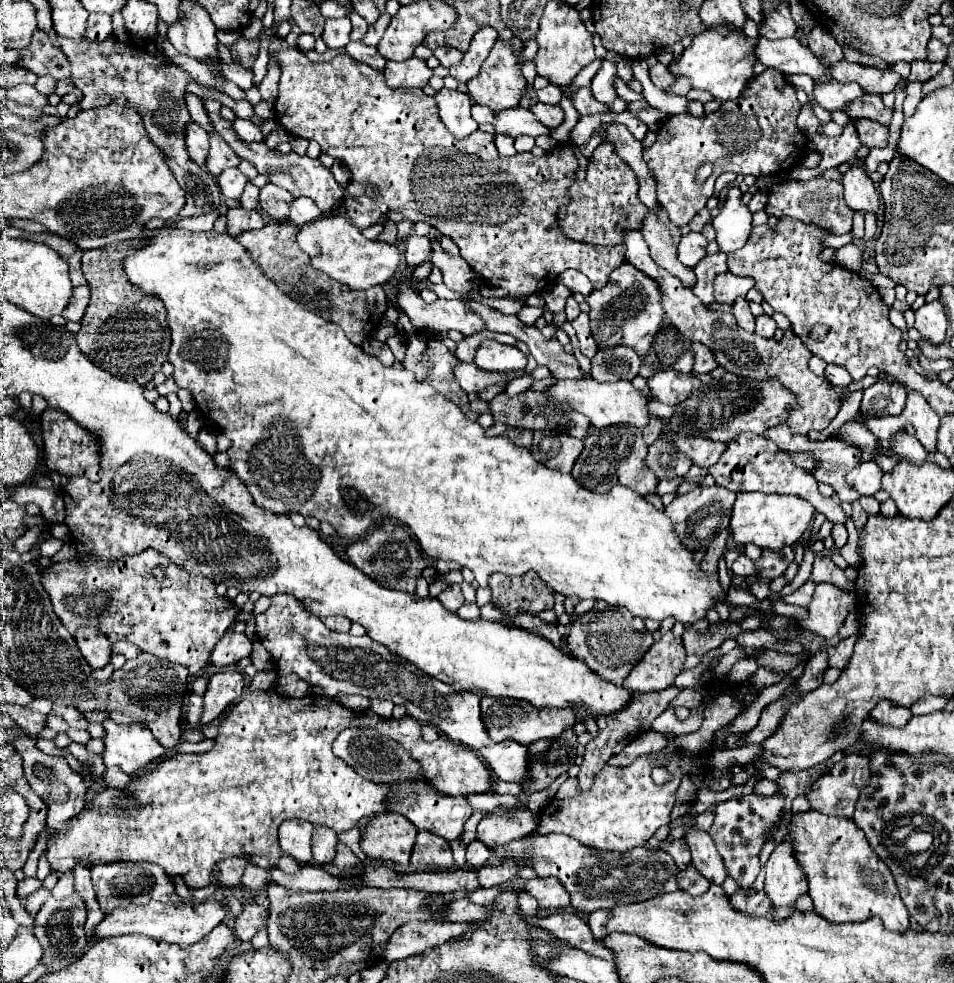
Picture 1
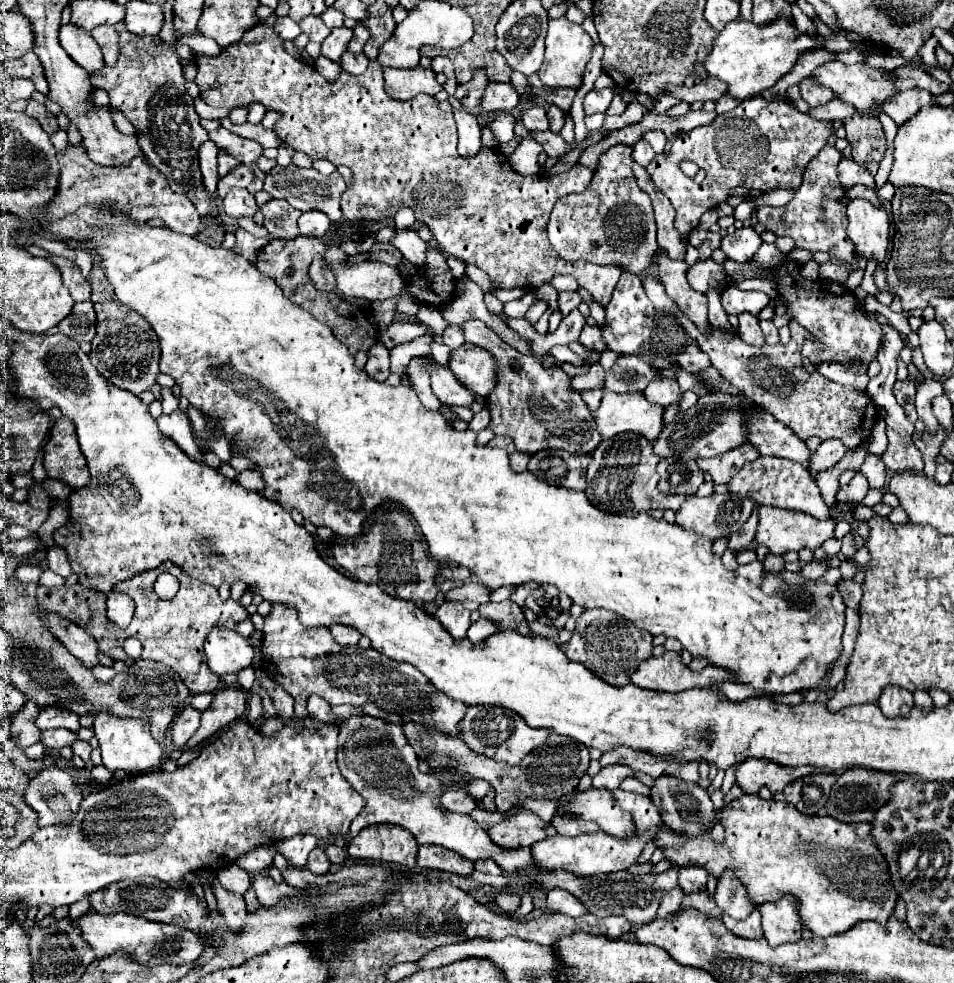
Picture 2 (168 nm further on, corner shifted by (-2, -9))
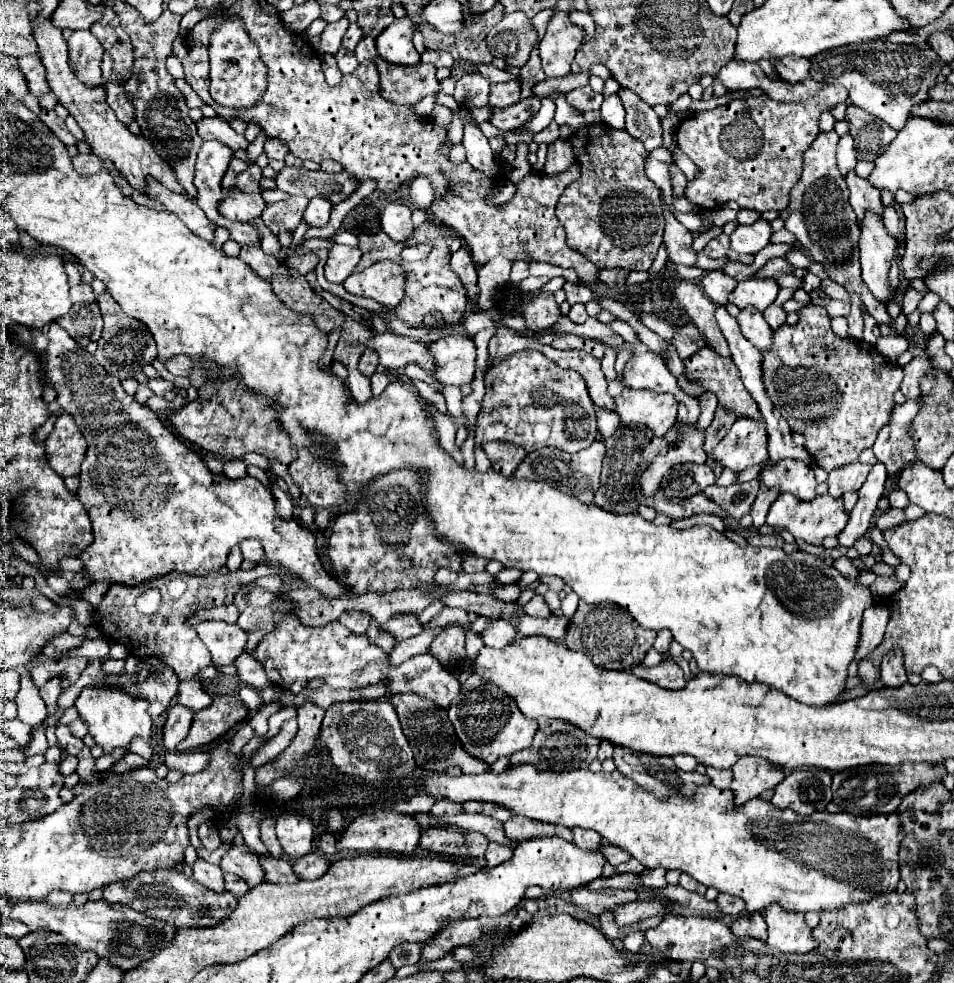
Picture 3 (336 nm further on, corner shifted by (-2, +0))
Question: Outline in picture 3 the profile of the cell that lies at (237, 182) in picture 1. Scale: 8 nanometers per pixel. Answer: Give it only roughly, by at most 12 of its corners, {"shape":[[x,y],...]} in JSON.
{"shape":[[240,189],[228,191],[220,215],[252,223],[266,207],[264,199]]}

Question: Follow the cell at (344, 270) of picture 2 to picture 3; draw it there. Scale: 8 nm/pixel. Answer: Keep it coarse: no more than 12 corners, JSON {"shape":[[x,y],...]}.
{"shape":[[394,261],[352,273],[344,289],[388,309],[404,299],[406,273]]}

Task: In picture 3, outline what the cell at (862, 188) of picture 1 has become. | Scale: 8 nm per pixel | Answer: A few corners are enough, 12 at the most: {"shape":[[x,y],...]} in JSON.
{"shape":[[868,213],[860,227],[862,279],[880,303],[896,299],[888,271],[896,239]]}

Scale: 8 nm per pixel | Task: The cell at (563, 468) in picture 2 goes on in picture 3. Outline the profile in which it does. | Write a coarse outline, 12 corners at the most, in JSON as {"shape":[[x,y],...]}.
{"shape":[[602,441],[574,455],[538,449],[514,477],[546,481],[588,505],[600,487]]}

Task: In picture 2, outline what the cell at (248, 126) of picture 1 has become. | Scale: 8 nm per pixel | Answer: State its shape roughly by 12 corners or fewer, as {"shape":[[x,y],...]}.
{"shape":[[226,128],[210,132],[210,140],[240,164],[255,177],[265,173],[256,166],[262,156],[258,142],[240,138]]}

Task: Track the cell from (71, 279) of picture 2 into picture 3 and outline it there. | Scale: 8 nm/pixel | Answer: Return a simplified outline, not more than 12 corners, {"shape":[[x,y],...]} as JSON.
{"shape":[[90,285],[70,287],[72,303],[96,301]]}

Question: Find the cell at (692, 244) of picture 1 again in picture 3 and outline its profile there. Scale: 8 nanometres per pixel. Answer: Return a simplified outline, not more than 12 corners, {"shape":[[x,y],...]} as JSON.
{"shape":[[710,271],[702,281],[714,305],[726,305],[738,281],[722,271]]}

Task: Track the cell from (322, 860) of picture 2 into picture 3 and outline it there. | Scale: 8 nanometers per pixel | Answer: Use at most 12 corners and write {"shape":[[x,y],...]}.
{"shape":[[308,853],[292,863],[298,879],[312,881],[328,871],[322,853]]}

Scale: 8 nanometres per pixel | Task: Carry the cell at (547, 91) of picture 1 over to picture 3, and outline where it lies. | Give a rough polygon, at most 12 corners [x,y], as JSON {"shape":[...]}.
{"shape":[[552,121],[542,133],[534,143],[554,143],[560,137],[558,125]]}

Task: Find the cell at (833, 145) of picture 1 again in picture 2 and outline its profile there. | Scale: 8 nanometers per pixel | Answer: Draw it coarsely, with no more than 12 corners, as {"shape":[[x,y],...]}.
{"shape":[[842,156],[838,180],[844,188],[866,184],[874,188],[874,178],[860,162]]}

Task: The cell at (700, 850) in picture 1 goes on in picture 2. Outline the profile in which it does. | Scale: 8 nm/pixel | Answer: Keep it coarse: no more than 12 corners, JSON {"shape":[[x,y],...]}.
{"shape":[[660,776],[650,798],[668,830],[708,834],[716,818],[706,788]]}

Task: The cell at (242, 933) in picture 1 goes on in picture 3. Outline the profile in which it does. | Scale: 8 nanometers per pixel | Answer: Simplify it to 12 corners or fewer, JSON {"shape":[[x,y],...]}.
{"shape":[[204,859],[192,867],[192,877],[214,891],[224,891],[222,869]]}

